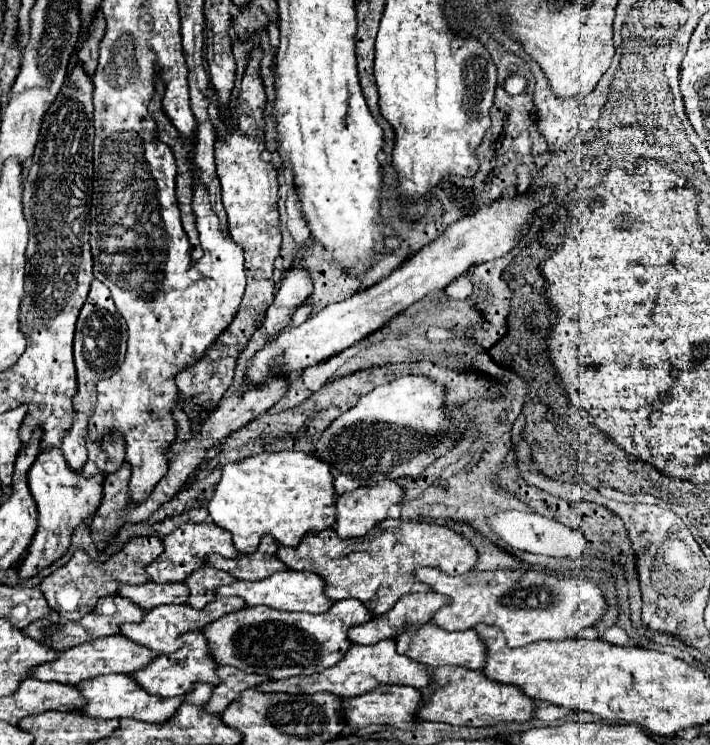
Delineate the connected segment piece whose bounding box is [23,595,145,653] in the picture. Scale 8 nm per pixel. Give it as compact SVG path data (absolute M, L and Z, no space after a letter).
M119 595L117 597L101 597L97 603L97 609L79 621L51 623L47 619L41 619L41 621L33 621L29 627L25 627L23 633L61 653L63 649L71 649L71 647L83 645L87 641L95 641L95 639L101 639L107 635L117 635L121 631L123 623L139 623L143 617L145 617L145 611L141 611L139 605L135 605L133 601L129 601L125 597L119 597Z

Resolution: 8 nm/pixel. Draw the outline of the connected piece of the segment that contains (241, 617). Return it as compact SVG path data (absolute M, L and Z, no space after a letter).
M357 599L337 601L327 613L289 613L271 607L245 607L209 623L203 633L211 645L217 665L233 665L245 673L265 675L269 679L289 679L297 675L315 675L333 667L351 641L347 629L371 621L373 613Z

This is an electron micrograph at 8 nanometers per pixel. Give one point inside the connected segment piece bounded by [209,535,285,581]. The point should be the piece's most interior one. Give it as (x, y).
(265, 562)

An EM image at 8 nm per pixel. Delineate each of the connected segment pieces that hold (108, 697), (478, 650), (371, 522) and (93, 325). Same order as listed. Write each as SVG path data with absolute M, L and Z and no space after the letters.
M103 675L103 677L95 677L89 681L83 681L79 685L81 695L87 699L87 705L83 709L83 715L89 717L101 717L101 719L123 719L123 717L133 717L139 721L151 721L151 723L159 723L159 721L167 721L167 717L173 717L173 713L177 713L181 701L185 697L171 697L171 699L163 699L163 697L153 697L151 693L145 693L145 689L141 689L133 677L129 675Z
M427 623L419 629L415 629L415 635L411 631L401 633L397 639L397 653L407 655L427 667L441 667L441 665L461 665L467 669L475 669L481 671L485 667L487 661L487 649L485 643L481 643L481 639L477 637L477 631L469 629L469 631L445 631L433 623Z
M381 481L373 487L361 487L337 497L335 531L341 539L361 537L379 521L387 519L391 505L401 505L405 497L397 481Z
M93 279L89 297L81 309L81 315L77 321L77 331L75 331L75 367L77 367L77 383L79 383L79 391L73 397L75 421L73 421L73 427L61 445L65 461L67 461L67 465L71 465L73 471L81 471L85 461L87 461L85 437L87 437L87 429L89 429L89 421L91 421L95 403L97 403L95 385L101 379L109 379L117 371L117 365L123 361L125 351L127 351L125 319L119 315L115 303L111 299L109 289L99 279Z

